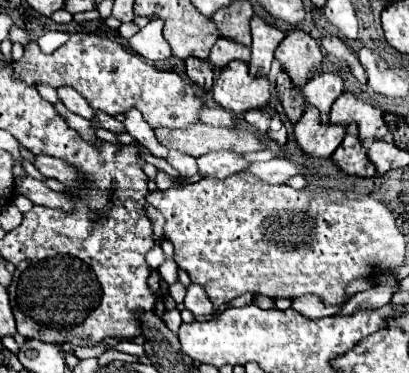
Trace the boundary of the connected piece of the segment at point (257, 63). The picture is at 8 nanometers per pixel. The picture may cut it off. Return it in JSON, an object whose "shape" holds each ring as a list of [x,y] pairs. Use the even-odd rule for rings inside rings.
{"shape":[[[253,16],[251,18],[251,60],[249,60],[249,72],[253,76],[257,74],[269,74],[269,66],[273,62],[273,52],[279,46],[279,42],[285,38],[285,30],[275,28],[267,24],[263,18]]]}

